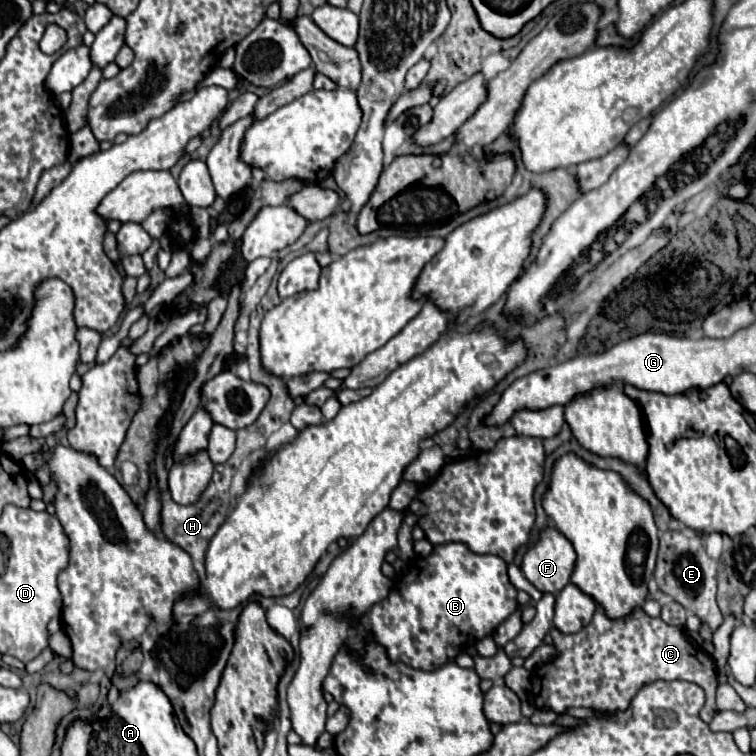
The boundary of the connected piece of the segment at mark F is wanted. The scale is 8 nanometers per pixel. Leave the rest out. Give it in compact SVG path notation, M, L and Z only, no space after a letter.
M543 530L541 540L523 556L521 570L525 578L543 594L559 594L573 574L577 554L571 542L553 530Z

